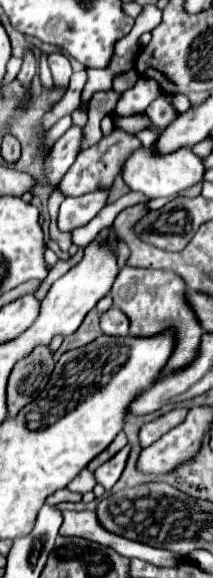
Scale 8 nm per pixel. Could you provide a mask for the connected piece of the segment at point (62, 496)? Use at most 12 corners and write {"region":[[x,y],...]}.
{"region":[[67,488],[57,490],[47,498],[47,504],[59,502],[81,502],[81,496],[69,492]]}

